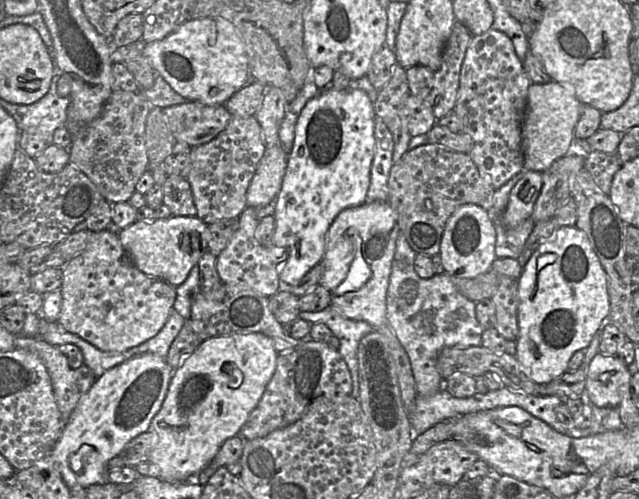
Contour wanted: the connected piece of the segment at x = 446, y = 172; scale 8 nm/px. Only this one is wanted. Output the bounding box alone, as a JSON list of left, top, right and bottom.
[388,144,495,258]

